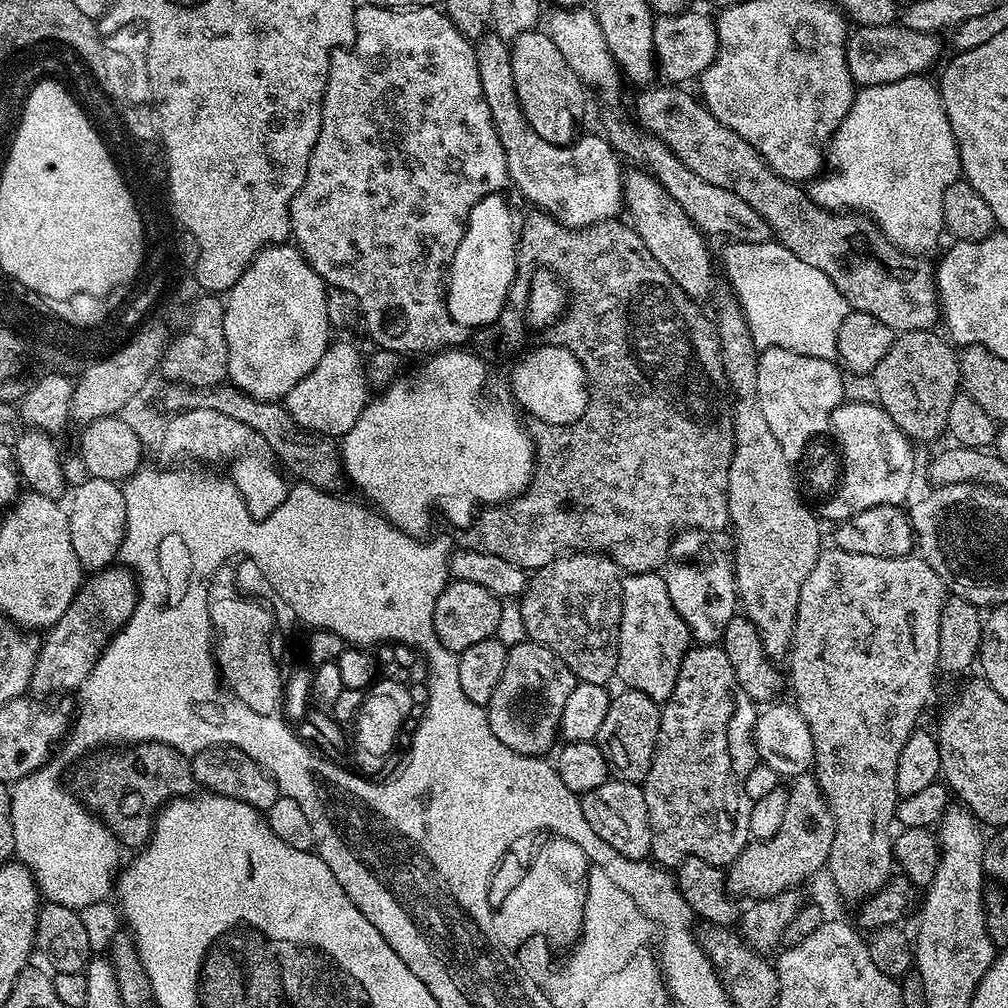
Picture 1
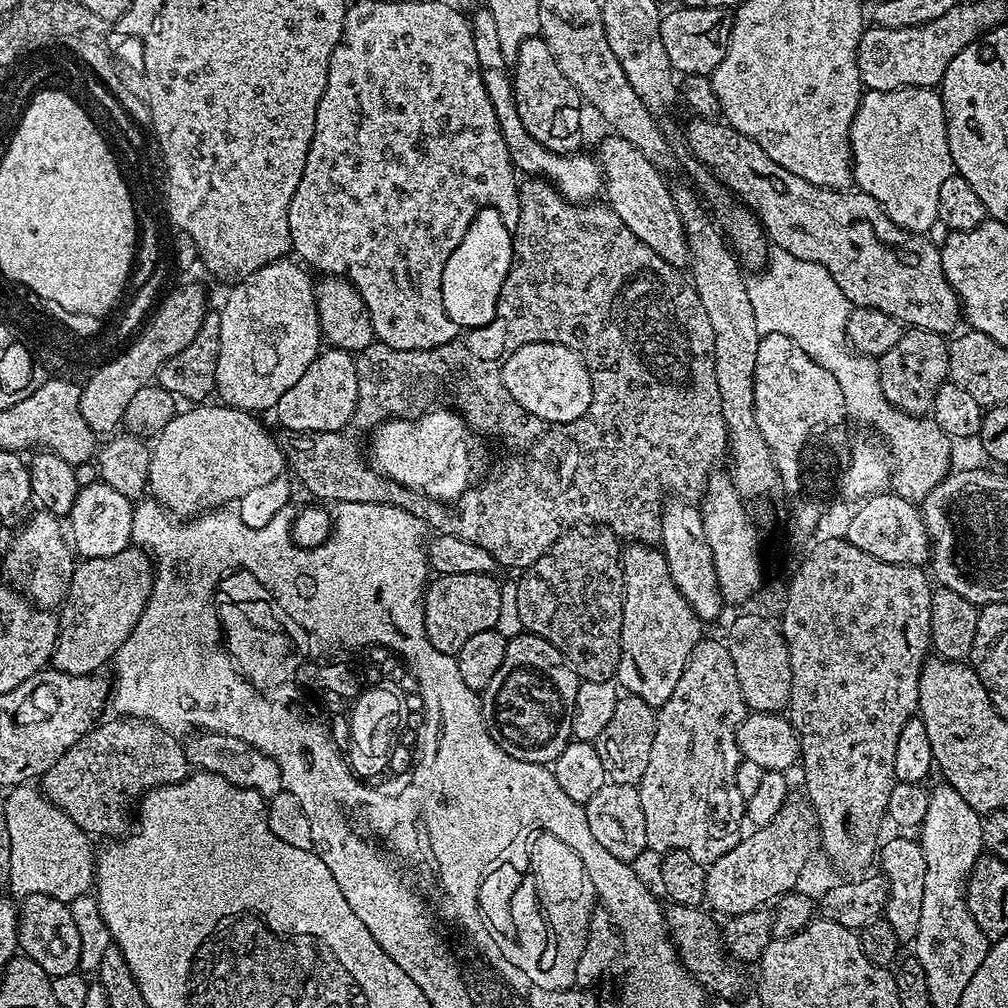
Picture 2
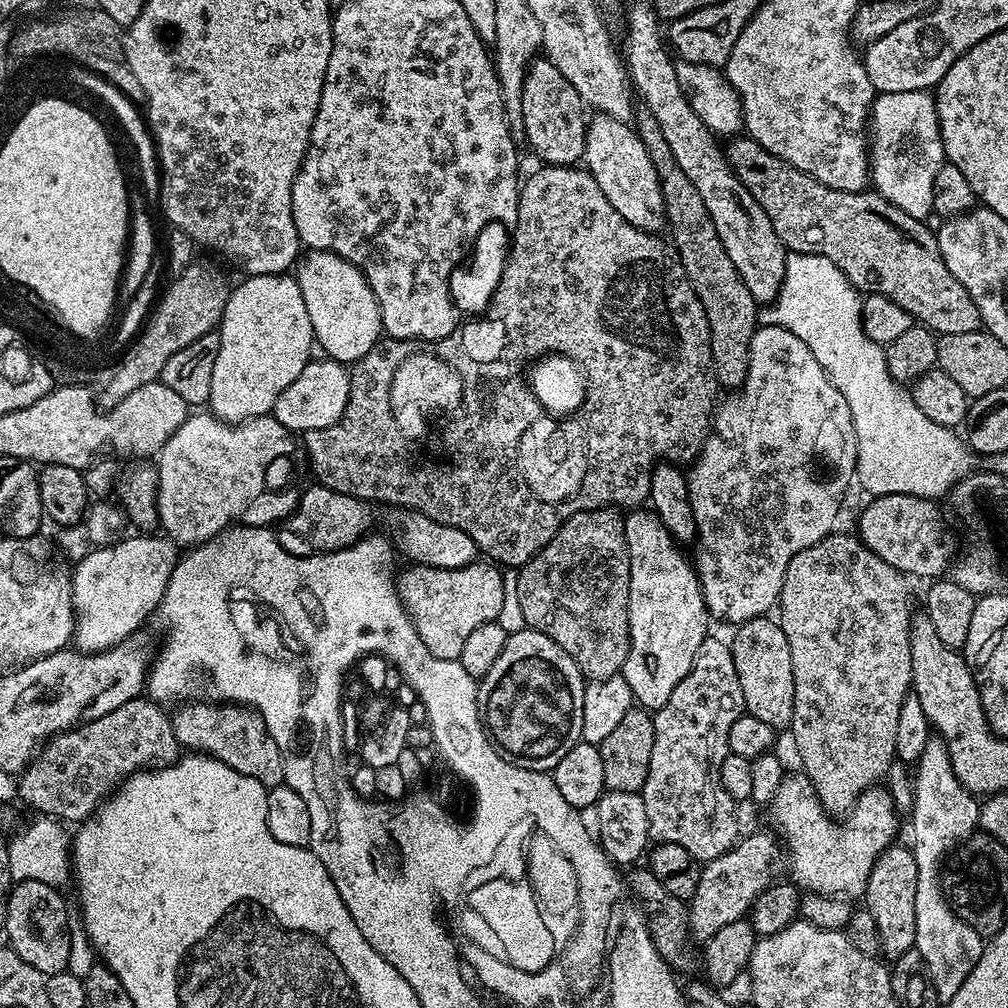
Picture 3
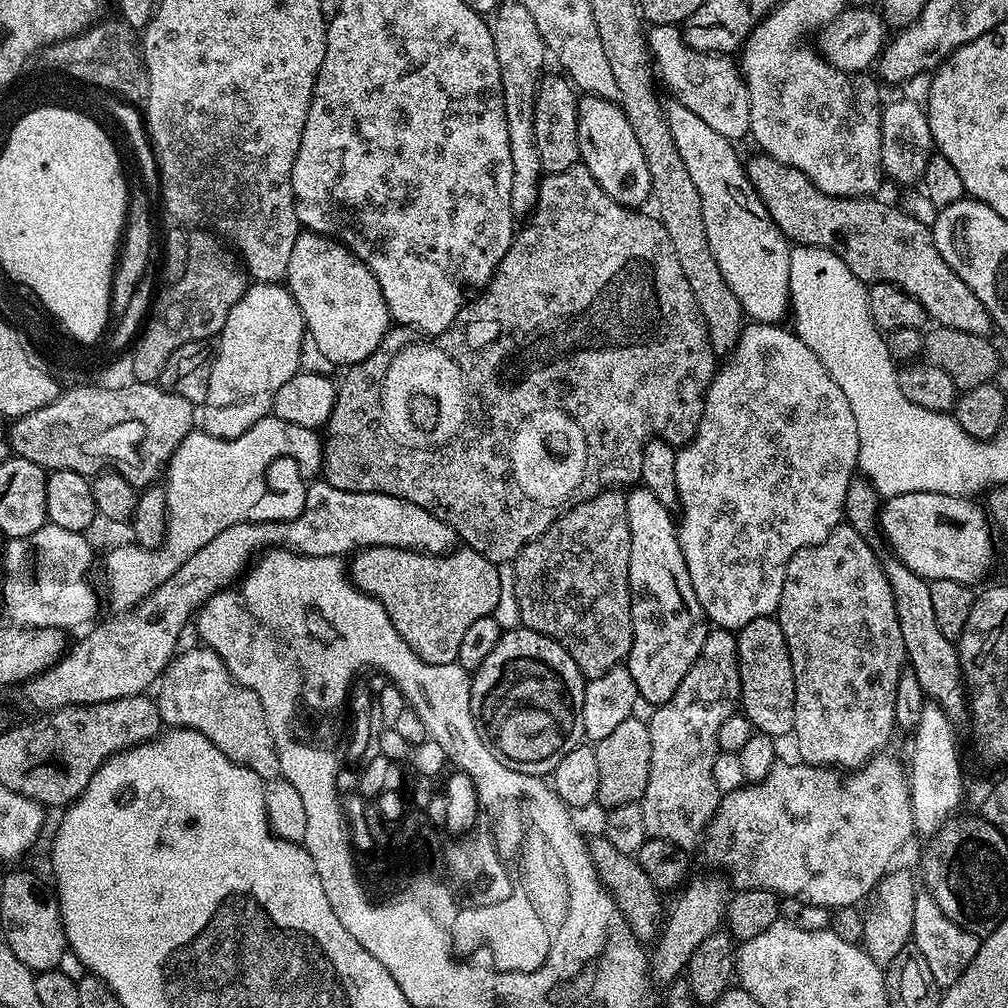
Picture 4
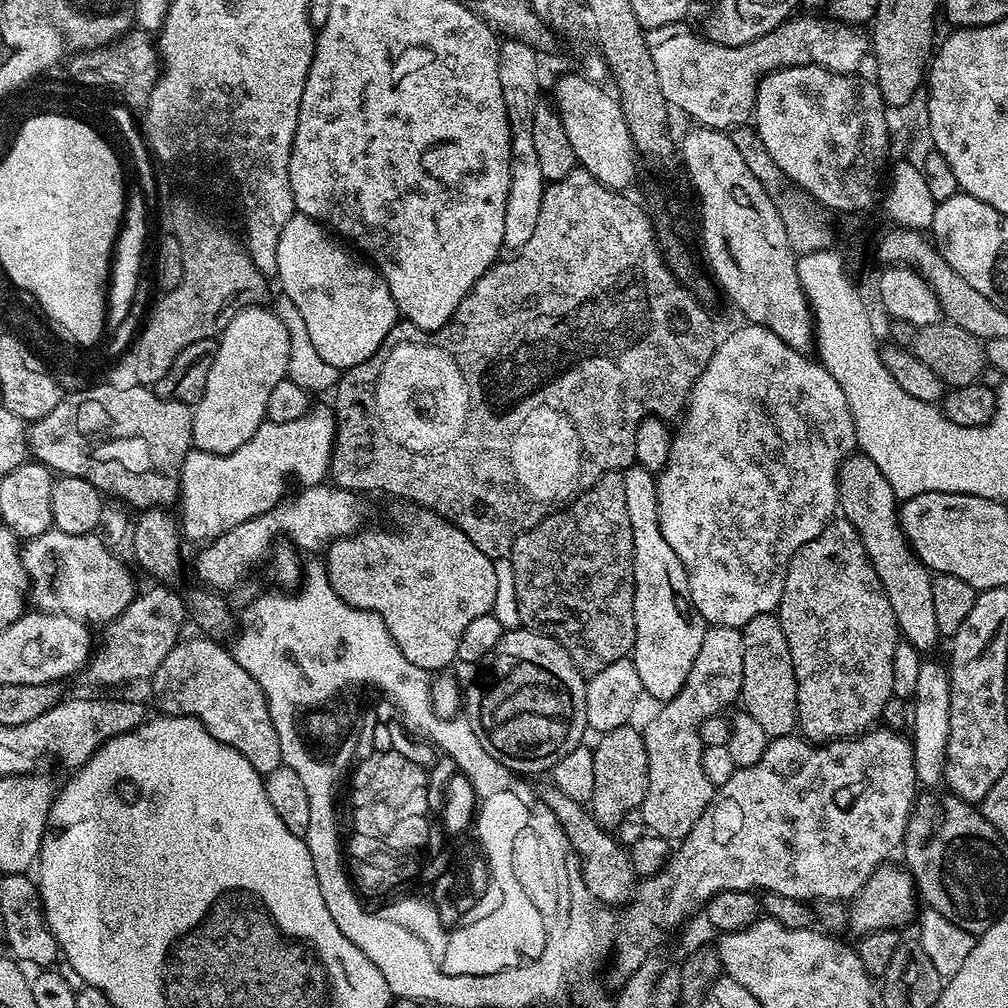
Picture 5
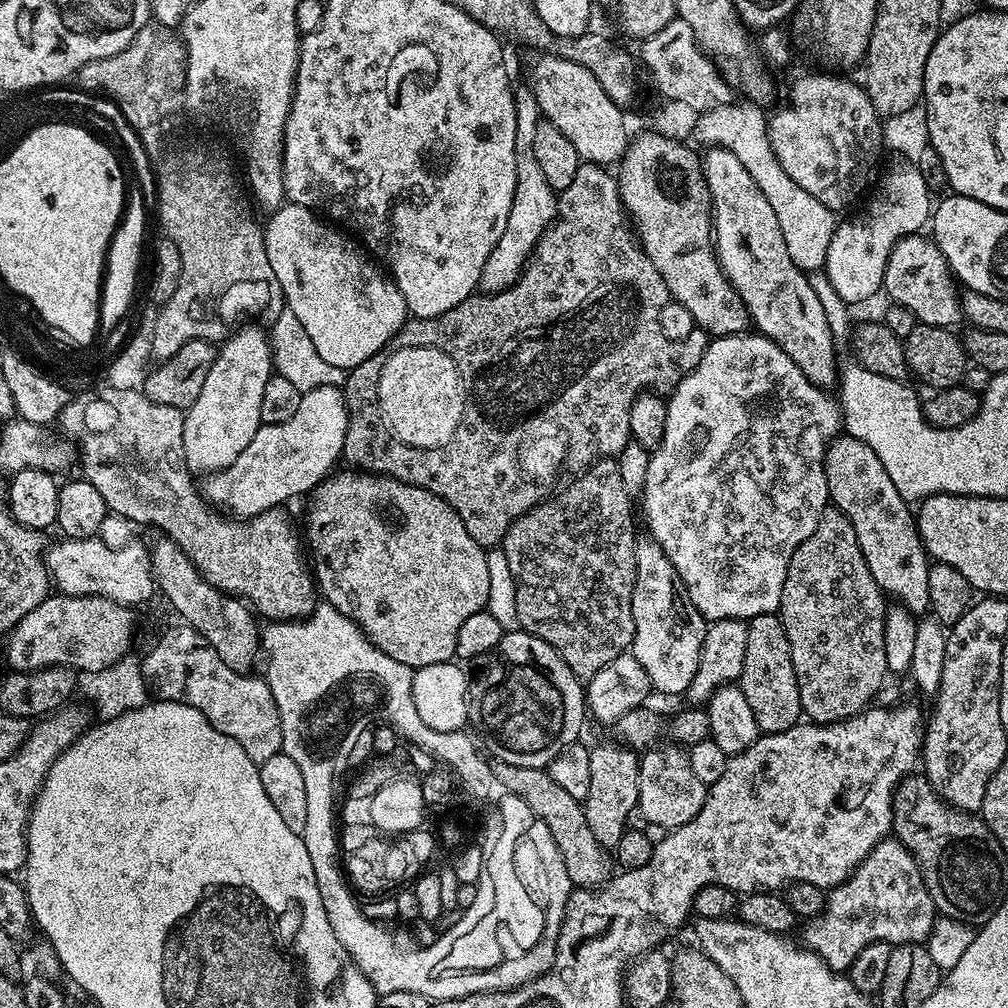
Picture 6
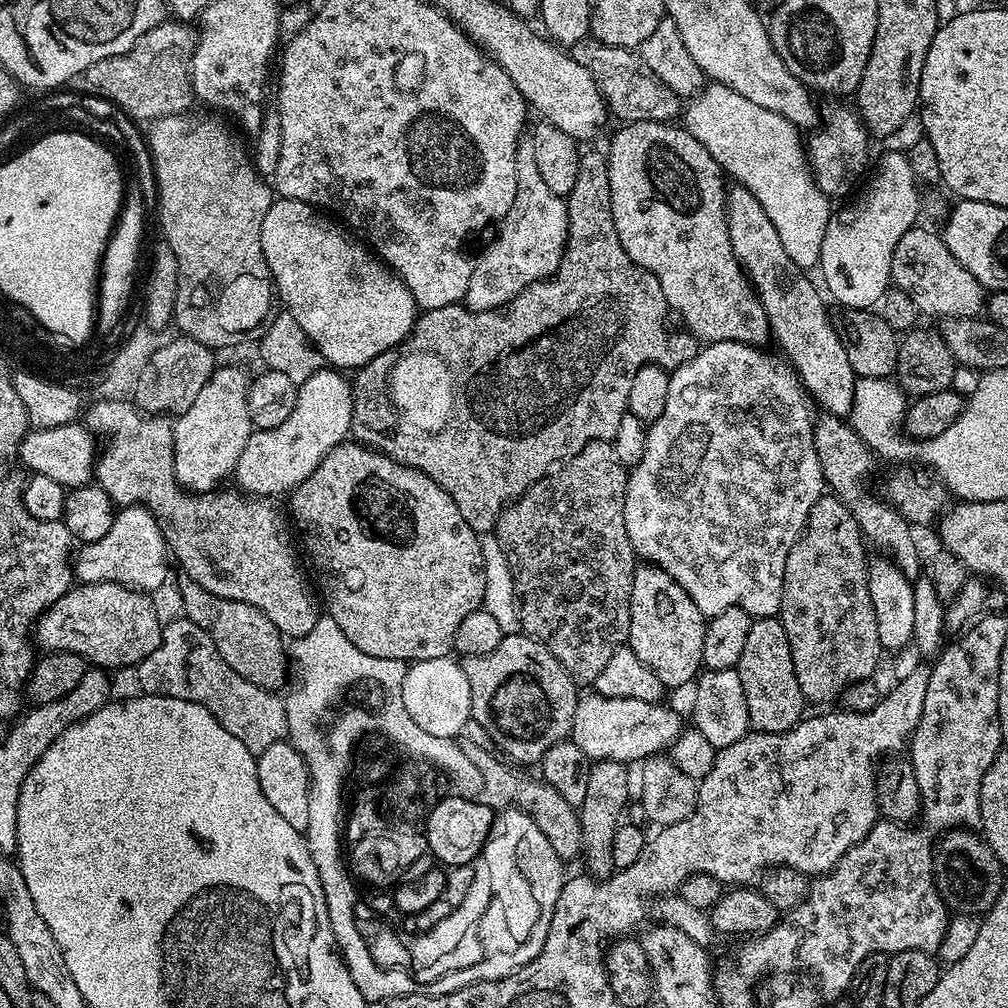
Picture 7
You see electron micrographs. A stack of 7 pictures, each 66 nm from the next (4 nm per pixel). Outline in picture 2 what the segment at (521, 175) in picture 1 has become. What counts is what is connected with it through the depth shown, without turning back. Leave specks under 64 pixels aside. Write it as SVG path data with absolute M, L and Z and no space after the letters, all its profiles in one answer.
M480 6L471 13L472 37L474 38L474 54L478 54L478 66L482 74L482 82L486 86L486 94L490 94L490 102L494 106L494 114L498 118L498 126L502 130L502 138L506 138L506 150L510 150L512 163L521 173L532 178L543 178L556 187L556 191L573 204L583 204L597 199L604 186L604 173L600 171L597 157L584 156L583 151L574 152L570 156L554 154L542 146L542 142L534 142L530 134L526 134L526 126L522 126L522 118L518 118L518 106L514 102L512 89L512 72L510 61L502 54L502 46L498 42L498 29L494 23L494 14L490 14L487 6Z

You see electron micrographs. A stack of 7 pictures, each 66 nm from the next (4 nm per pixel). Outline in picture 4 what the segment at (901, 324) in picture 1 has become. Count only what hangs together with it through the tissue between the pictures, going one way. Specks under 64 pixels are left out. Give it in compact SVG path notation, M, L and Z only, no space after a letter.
M755 154L756 156L747 157L746 167L748 177L754 186L754 190L759 194L761 202L766 206L772 221L782 230L782 234L793 245L809 244L815 248L831 248L832 251L850 266L852 273L861 280L865 286L874 284L895 284L896 287L908 292L920 305L924 307L925 317L929 321L935 322L941 328L953 328L954 330L966 330L966 334L978 334L988 336L993 331L994 325L986 306L978 302L978 294L946 266L942 254L932 241L931 227L918 218L914 218L911 212L903 207L895 208L892 204L887 204L884 200L876 200L872 196L831 196L818 186L814 186L802 174L802 170L794 170L782 162L778 162L773 156Z

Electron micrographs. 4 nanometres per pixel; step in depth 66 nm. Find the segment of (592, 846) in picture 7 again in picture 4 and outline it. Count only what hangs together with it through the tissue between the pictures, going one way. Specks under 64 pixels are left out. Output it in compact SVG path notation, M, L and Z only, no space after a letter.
M629 718L619 724L606 738L595 741L598 758L598 794L596 804L601 809L617 808L623 804L643 801L646 782L650 782L650 730L648 720Z

